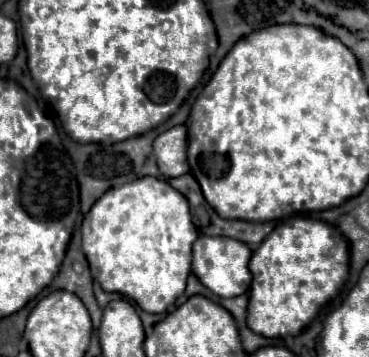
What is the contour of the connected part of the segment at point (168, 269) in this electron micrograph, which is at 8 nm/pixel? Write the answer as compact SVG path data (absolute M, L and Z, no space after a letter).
M140 177L136 181L130 181L130 183L124 183L120 187L112 187L108 189L94 205L92 209L88 211L88 215L84 217L84 223L82 223L82 249L86 253L86 259L90 263L90 271L92 271L92 277L100 283L100 287L108 293L120 293L128 299L132 299L142 311L146 313L164 313L170 305L174 305L174 301L184 293L186 289L186 279L190 275L190 259L192 259L192 243L196 241L198 237L198 231L192 223L192 217L190 217L190 209L188 209L188 201L182 193L178 193L170 183L158 179L158 177Z

